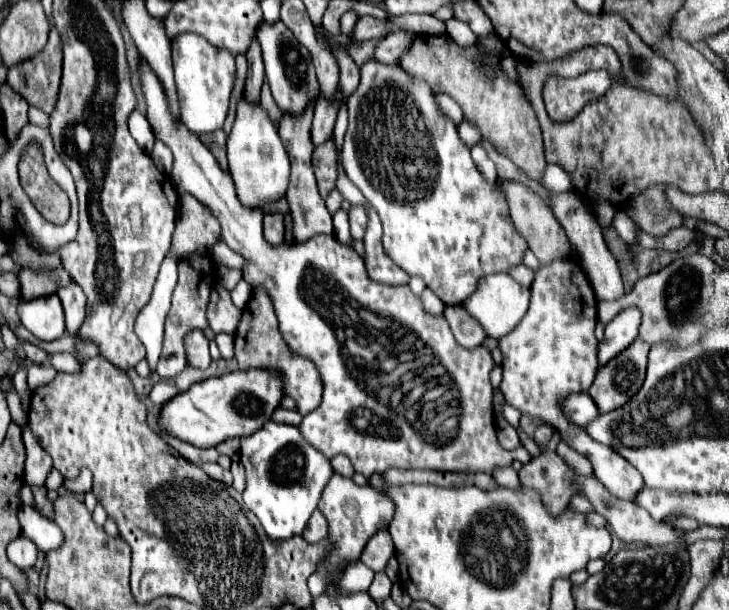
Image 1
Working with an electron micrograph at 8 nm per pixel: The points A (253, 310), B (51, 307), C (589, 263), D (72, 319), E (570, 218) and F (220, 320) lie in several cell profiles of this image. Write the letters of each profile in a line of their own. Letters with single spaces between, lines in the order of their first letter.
A
B
C E
D
F

